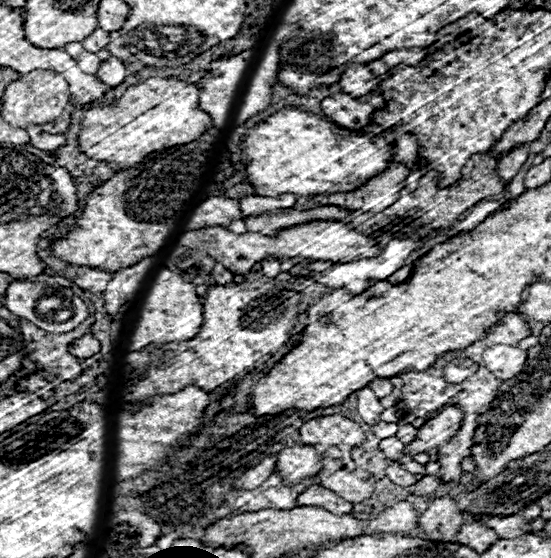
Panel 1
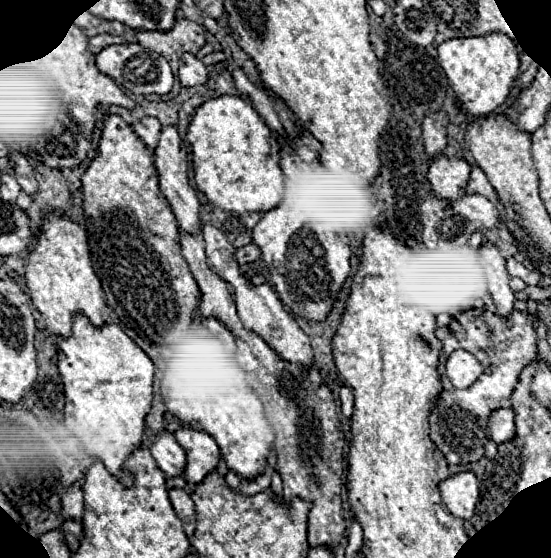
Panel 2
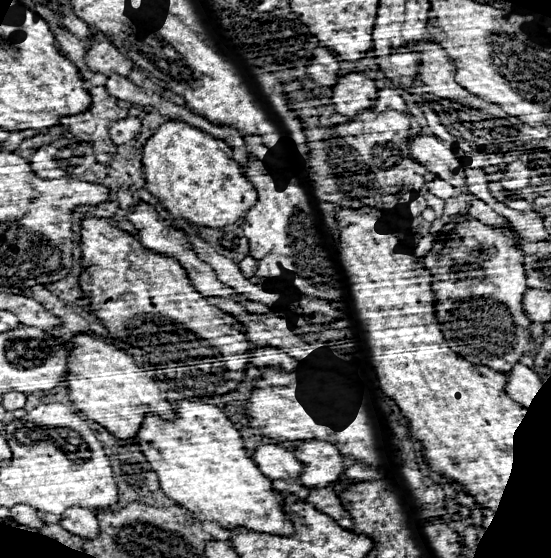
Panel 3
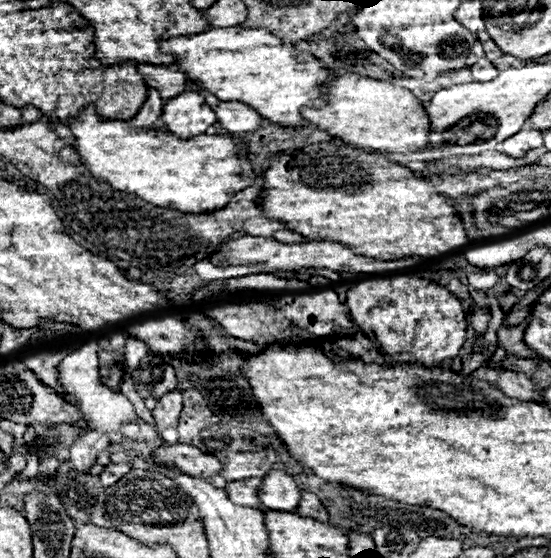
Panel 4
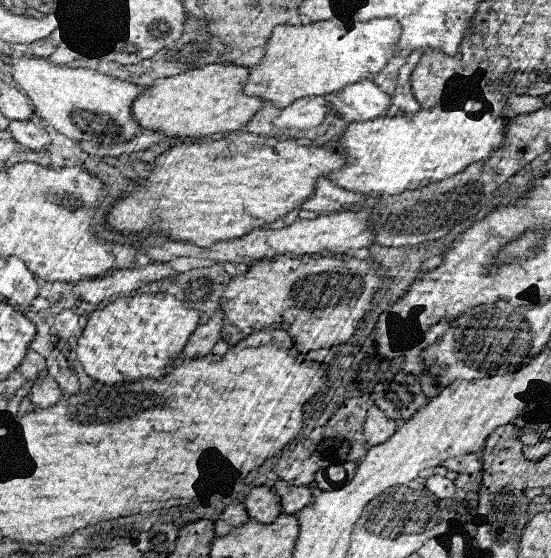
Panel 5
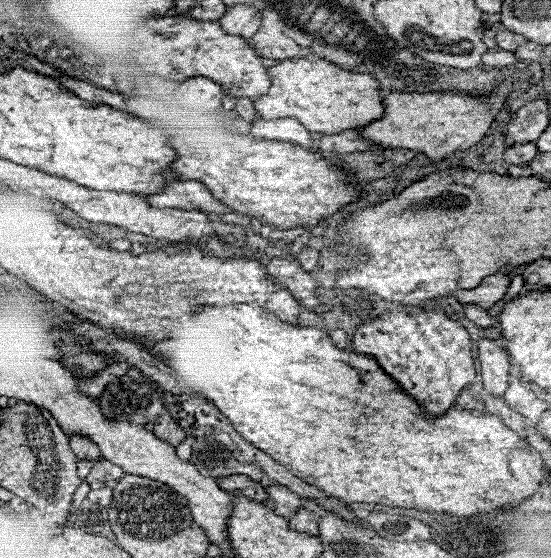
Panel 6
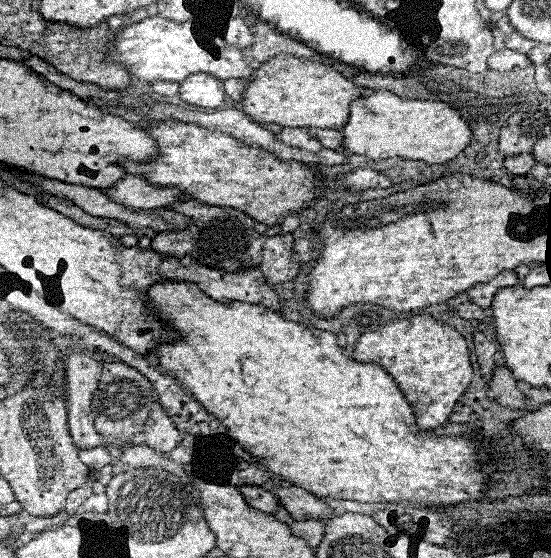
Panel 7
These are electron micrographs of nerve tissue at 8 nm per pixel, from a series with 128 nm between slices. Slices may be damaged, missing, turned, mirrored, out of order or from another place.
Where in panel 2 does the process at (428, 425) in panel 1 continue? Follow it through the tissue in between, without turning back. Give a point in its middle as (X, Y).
(493, 262)

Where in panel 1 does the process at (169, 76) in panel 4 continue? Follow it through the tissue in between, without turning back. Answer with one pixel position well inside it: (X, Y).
(410, 56)

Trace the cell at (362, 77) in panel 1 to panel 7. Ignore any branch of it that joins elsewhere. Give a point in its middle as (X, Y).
(295, 137)

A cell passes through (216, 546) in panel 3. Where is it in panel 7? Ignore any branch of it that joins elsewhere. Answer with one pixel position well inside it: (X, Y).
(237, 32)

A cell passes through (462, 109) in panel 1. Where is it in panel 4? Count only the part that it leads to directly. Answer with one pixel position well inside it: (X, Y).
(42, 52)

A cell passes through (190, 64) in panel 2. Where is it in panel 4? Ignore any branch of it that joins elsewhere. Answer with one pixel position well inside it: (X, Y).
(482, 317)

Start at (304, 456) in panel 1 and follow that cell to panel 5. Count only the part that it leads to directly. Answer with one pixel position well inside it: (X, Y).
(261, 504)

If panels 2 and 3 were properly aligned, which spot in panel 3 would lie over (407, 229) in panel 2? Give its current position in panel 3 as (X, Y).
(351, 177)

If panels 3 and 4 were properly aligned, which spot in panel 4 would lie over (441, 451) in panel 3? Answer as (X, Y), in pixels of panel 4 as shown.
(42, 223)

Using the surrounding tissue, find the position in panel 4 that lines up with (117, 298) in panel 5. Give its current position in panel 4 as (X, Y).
(429, 282)

